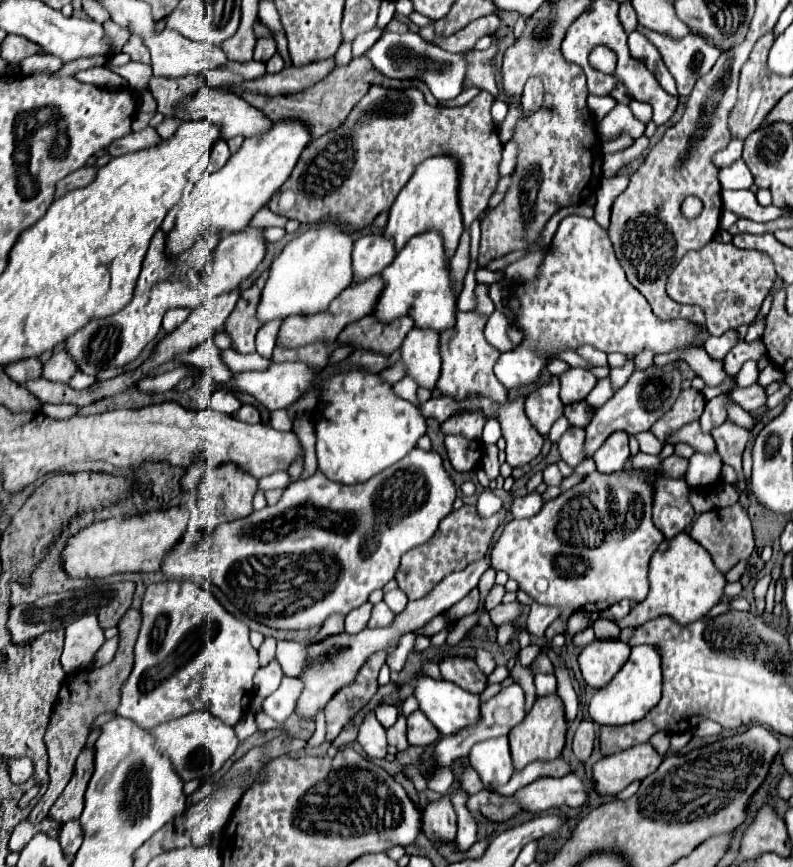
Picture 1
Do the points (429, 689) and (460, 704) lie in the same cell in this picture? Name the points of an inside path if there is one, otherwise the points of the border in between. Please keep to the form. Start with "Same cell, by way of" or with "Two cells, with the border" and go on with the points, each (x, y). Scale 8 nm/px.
Same cell, by way of (445, 698)

